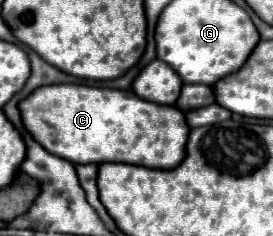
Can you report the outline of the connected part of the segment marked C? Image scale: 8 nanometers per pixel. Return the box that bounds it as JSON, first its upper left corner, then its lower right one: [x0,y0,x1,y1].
[18,84,188,170]

